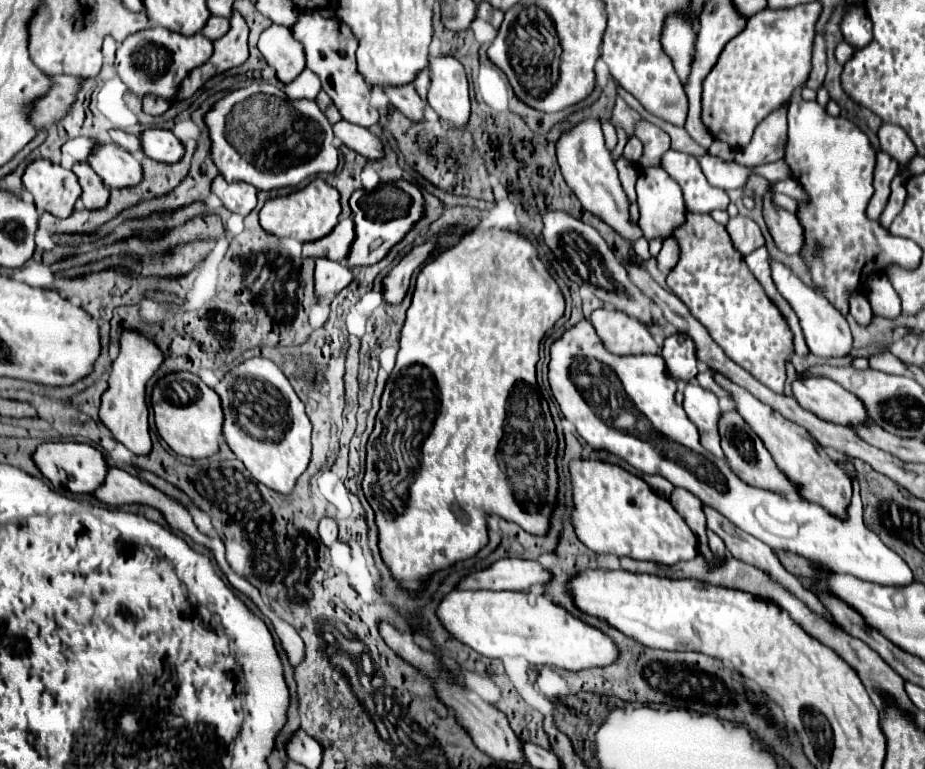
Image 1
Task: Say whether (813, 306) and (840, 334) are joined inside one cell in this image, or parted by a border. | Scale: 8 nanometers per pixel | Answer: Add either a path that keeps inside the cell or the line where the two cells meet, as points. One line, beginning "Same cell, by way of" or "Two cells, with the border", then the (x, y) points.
Same cell, by way of (816, 324)

